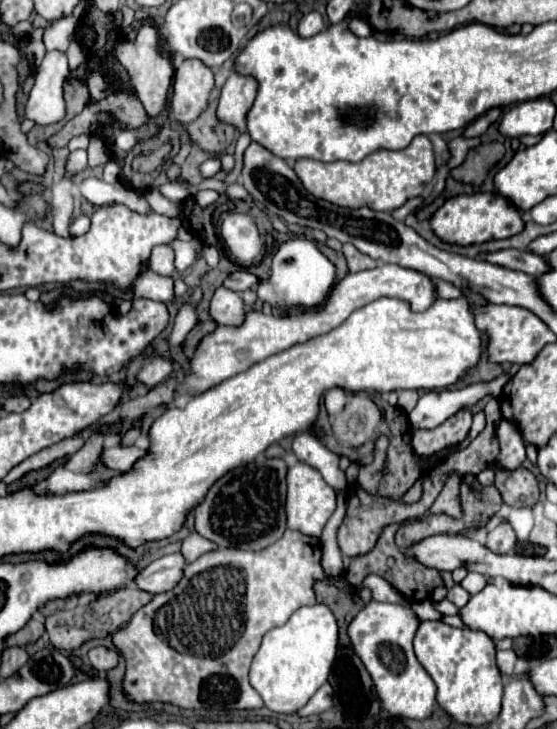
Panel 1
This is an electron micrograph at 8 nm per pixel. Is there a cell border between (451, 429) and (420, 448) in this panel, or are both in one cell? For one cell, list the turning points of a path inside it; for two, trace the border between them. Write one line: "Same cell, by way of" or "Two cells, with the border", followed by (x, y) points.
Same cell, by way of (437, 435), (431, 447)

